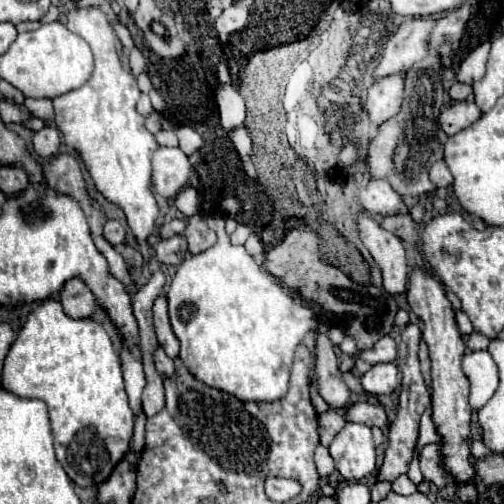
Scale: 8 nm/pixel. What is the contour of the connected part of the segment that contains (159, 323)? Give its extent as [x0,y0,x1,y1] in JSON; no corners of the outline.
[154,297,178,357]

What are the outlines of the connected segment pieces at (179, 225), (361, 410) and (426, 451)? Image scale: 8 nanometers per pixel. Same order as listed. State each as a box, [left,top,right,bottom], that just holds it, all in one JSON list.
[[160,219,186,239],[344,403,388,427],[418,443,448,487]]

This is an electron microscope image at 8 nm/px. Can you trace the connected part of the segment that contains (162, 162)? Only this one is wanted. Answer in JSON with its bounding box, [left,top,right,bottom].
[152,147,190,199]

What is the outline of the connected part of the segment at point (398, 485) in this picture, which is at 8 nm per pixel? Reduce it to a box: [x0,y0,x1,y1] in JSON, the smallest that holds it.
[392,474,417,496]

